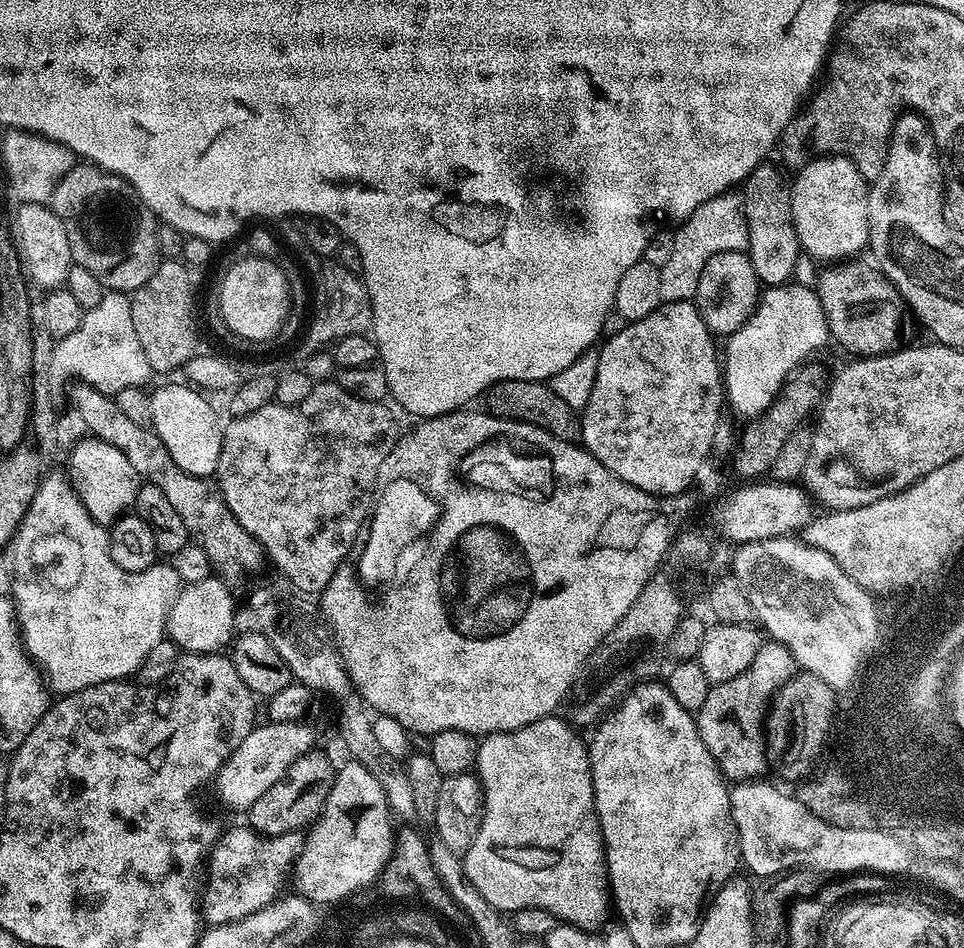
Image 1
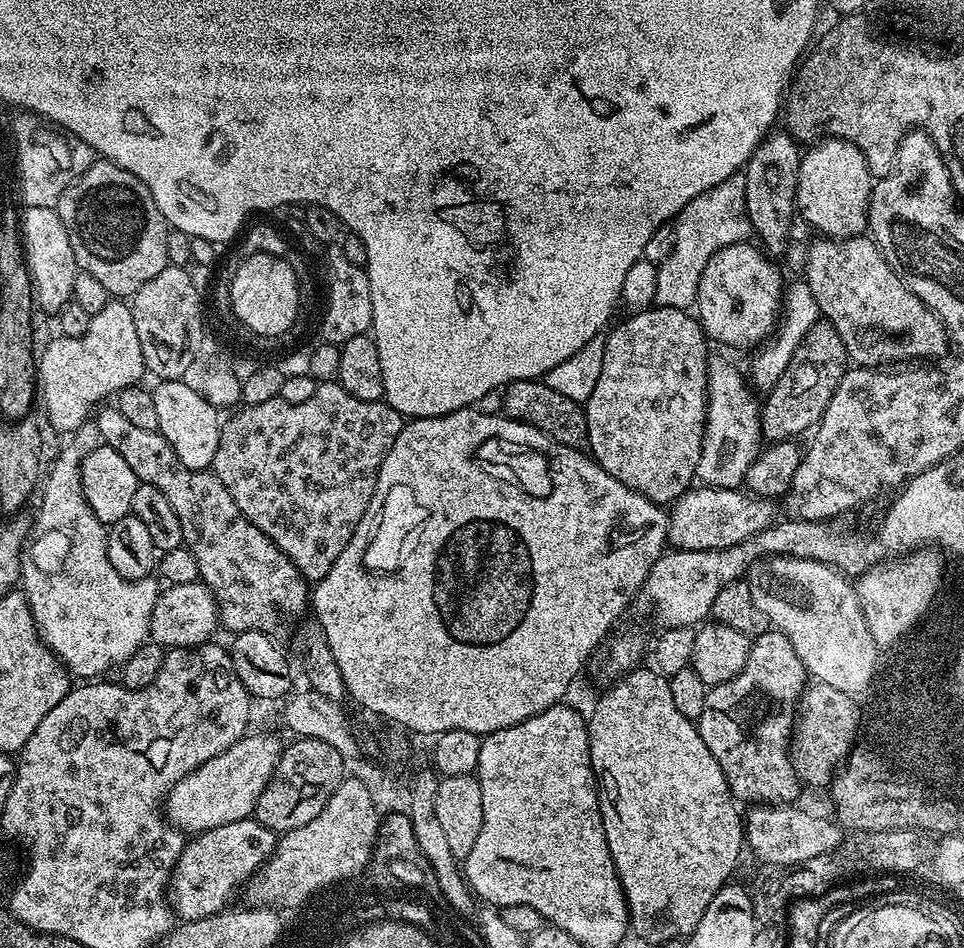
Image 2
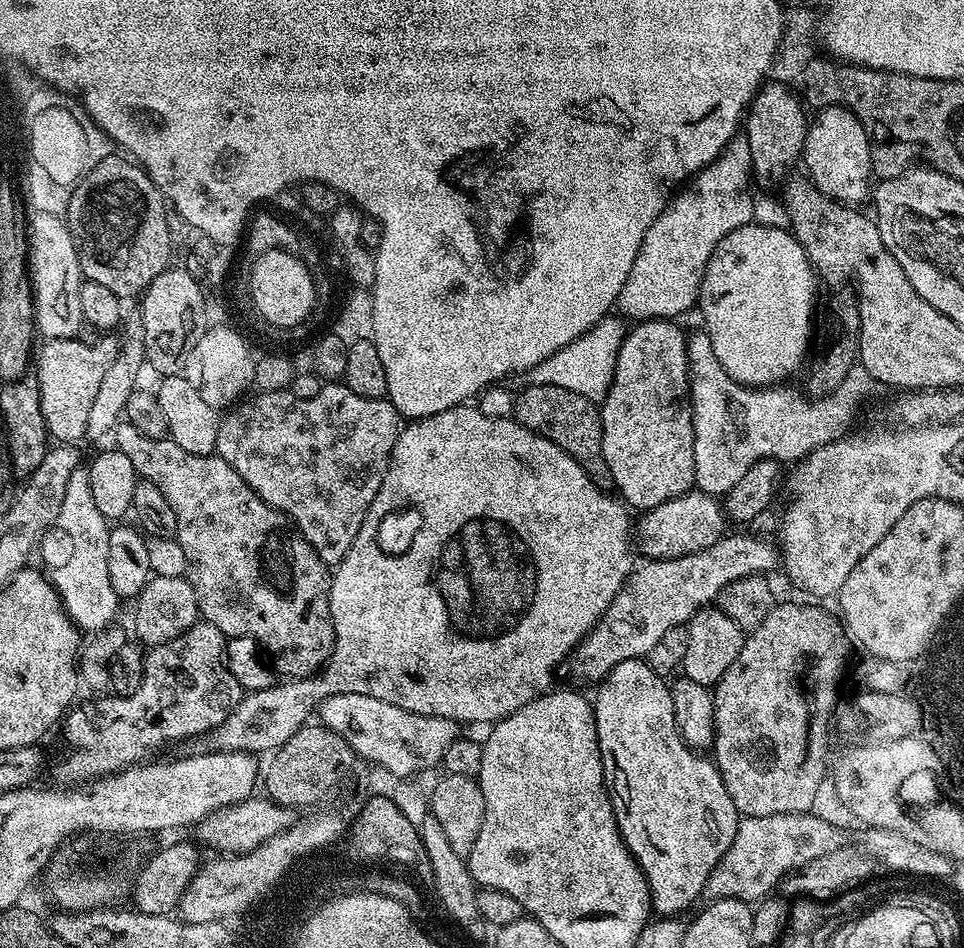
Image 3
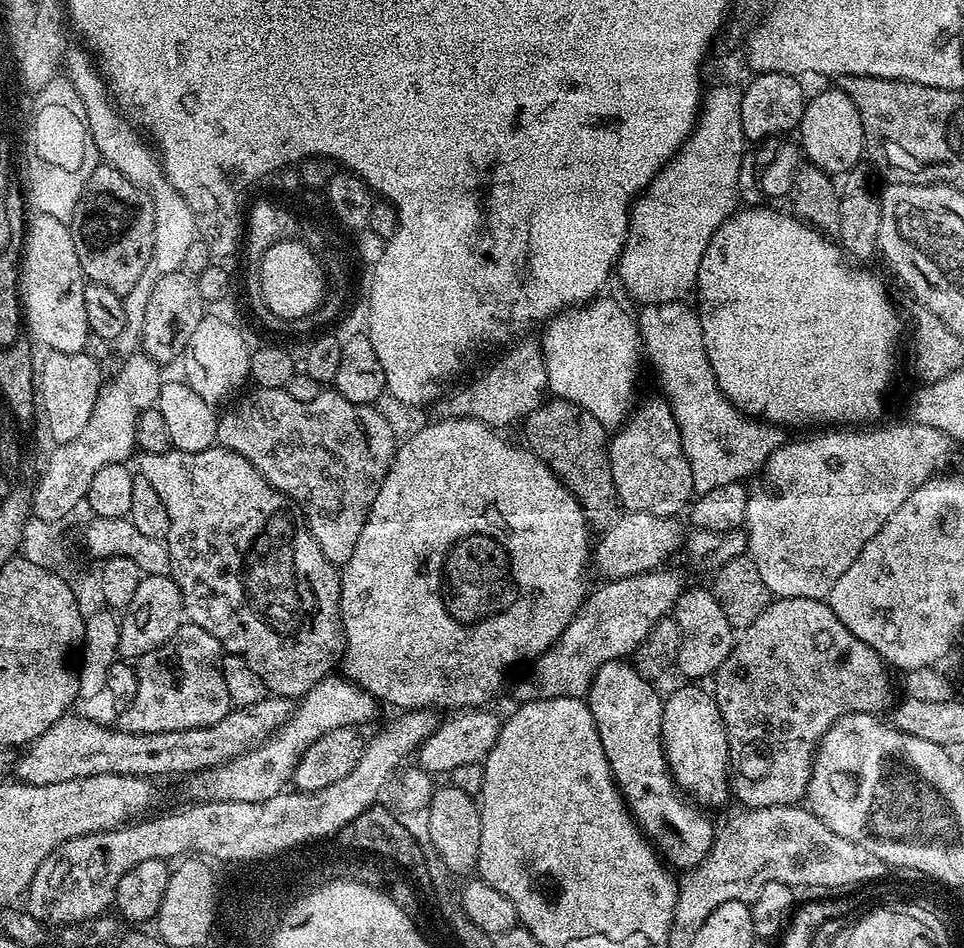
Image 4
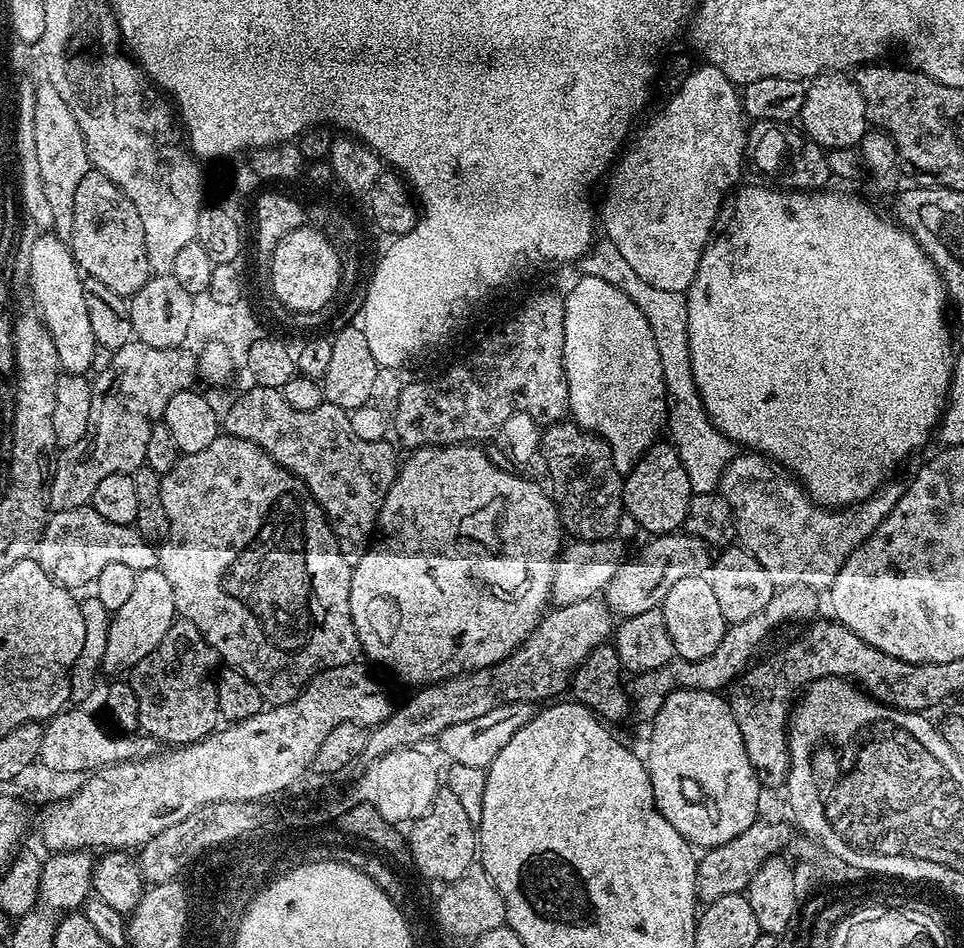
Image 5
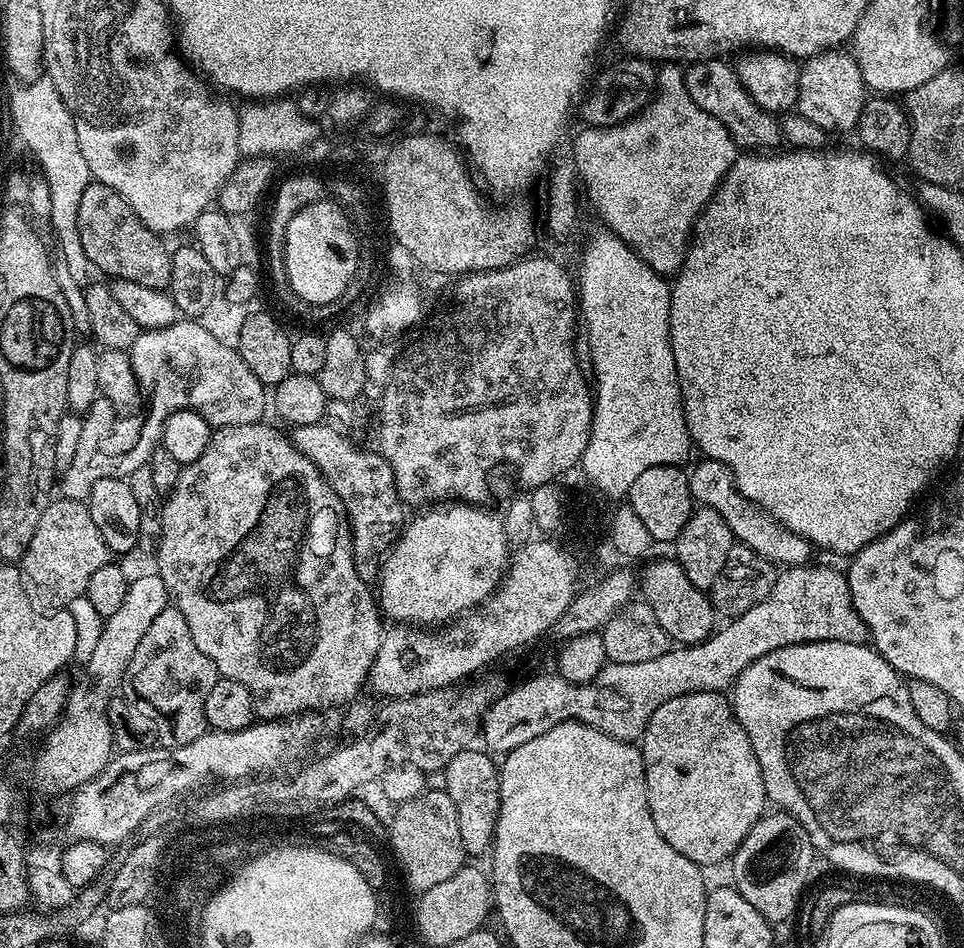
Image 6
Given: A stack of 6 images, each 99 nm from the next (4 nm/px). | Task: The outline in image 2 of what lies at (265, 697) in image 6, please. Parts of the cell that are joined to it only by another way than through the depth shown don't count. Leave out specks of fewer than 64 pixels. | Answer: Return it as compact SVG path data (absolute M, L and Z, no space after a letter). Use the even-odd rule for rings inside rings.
M104 406L95 413L94 423L100 431L100 438L103 443L109 444L126 462L130 465L130 470L134 470L137 481L141 484L153 484L166 494L170 506L174 506L174 514L178 514L178 522L182 522L183 547L188 548L198 558L198 570L200 580L212 592L216 599L216 610L218 620L221 625L229 628L229 633L235 634L246 630L262 630L263 632L275 633L276 627L283 622L287 616L305 615L310 604L310 584L290 562L290 558L278 548L271 538L258 526L254 526L238 510L230 490L222 486L222 482L217 478L215 472L211 470L190 470L190 466L182 466L178 462L178 454L166 442L166 438L159 430L142 430L139 426L134 426L122 415L122 410L115 406Z

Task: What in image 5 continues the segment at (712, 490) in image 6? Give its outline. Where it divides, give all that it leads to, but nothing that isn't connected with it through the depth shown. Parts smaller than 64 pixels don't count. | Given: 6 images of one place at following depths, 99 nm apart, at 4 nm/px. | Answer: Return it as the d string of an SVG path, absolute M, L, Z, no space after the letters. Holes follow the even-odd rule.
M740 454L733 455L731 462L724 468L724 472L720 475L718 483L719 495L723 496L725 502L732 507L732 523L736 525L735 539L739 541L742 547L754 557L757 562L766 570L766 574L770 574L773 585L780 588L789 588L790 586L806 586L807 588L815 588L817 590L831 589L834 578L838 574L838 570L842 570L842 566L846 562L846 558L850 558L850 554L857 548L858 545L865 540L872 533L874 529L882 522L882 518L886 518L886 514L890 514L890 510L898 502L900 492L897 489L892 489L891 486L885 486L876 493L875 496L869 496L867 500L851 505L847 508L839 510L829 510L821 508L820 505L815 504L814 501L808 497L808 493L804 491L803 487L791 475L785 474L783 471L775 472L771 468L773 465L769 463L765 457L759 454L744 454L748 456L740 456Z

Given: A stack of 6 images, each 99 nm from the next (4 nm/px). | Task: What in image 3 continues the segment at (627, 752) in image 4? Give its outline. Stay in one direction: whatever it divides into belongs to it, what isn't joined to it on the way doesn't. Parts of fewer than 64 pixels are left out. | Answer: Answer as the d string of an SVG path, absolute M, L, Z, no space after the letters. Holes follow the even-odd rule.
M647 659L627 660L618 662L610 674L599 681L600 688L592 700L592 713L596 723L596 733L598 734L598 746L600 747L600 757L602 758L602 770L604 771L604 785L608 787L608 798L612 802L612 813L616 819L616 825L620 831L620 836L624 840L630 854L636 859L637 866L640 867L648 890L652 895L652 912L660 918L676 918L684 912L696 899L700 900L704 895L704 887L707 879L710 878L711 871L714 870L719 860L726 850L729 850L732 840L734 840L735 830L741 822L741 815L737 812L734 802L730 802L730 794L726 794L726 786L722 782L720 772L716 769L715 763L708 760L697 749L692 748L680 737L680 731L674 718L674 702L672 701L672 689L669 681L655 672L648 664Z

